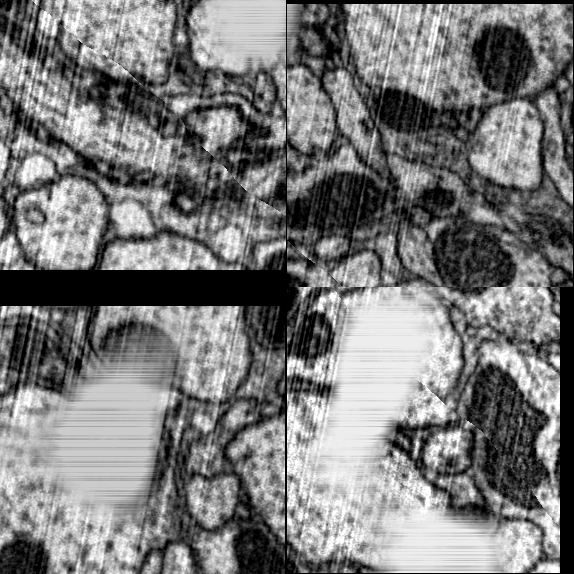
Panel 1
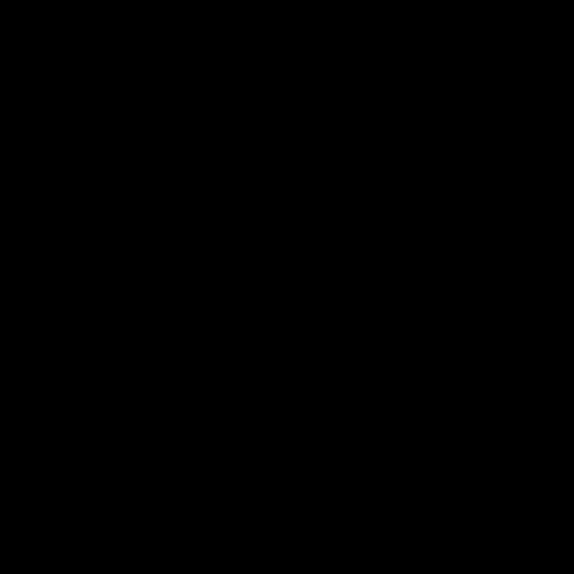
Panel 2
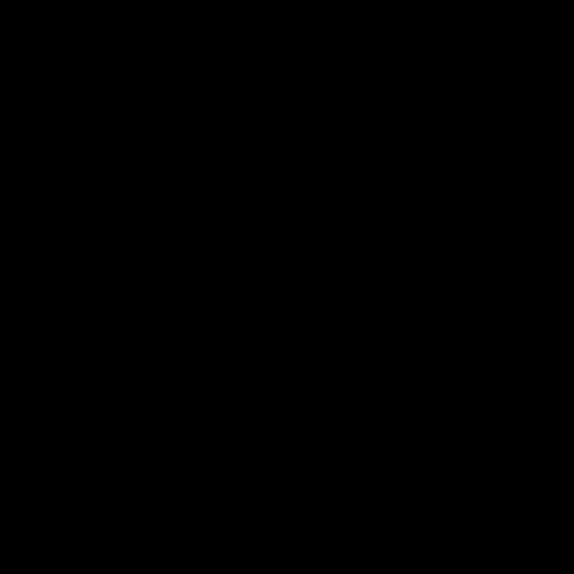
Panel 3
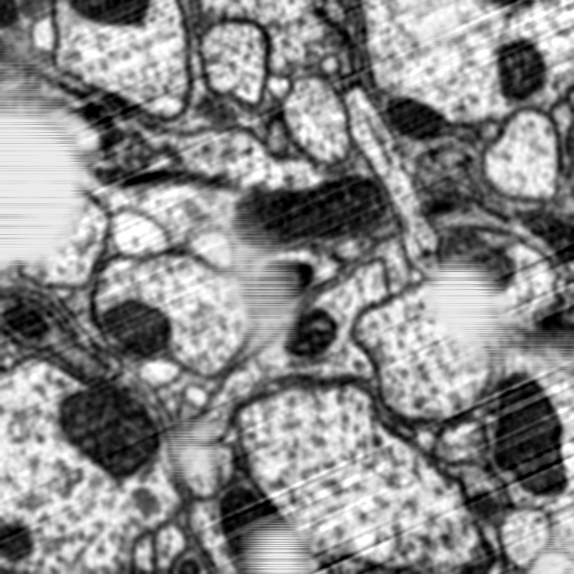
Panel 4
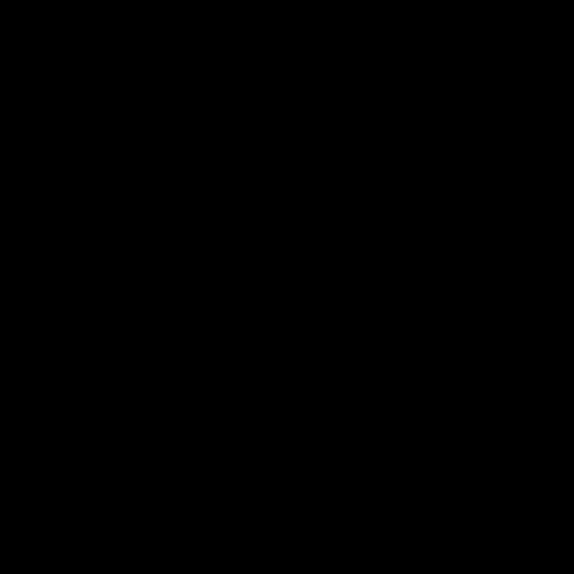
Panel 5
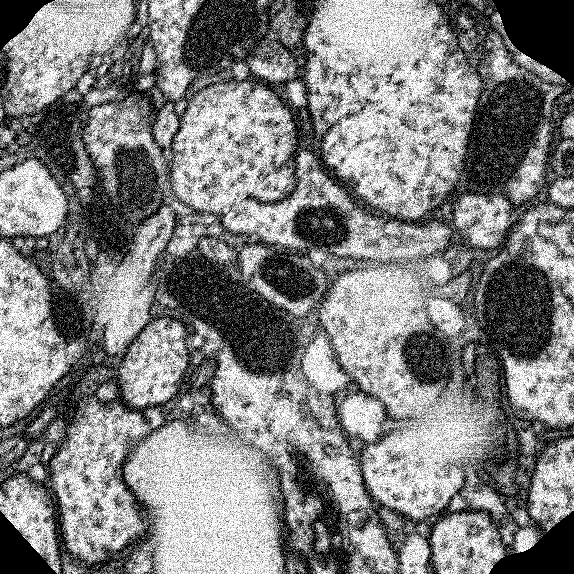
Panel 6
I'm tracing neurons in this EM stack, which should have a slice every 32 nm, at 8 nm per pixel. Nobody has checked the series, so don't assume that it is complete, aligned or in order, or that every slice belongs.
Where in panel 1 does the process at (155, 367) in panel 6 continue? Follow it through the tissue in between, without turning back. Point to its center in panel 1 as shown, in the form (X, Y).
(304, 112)

